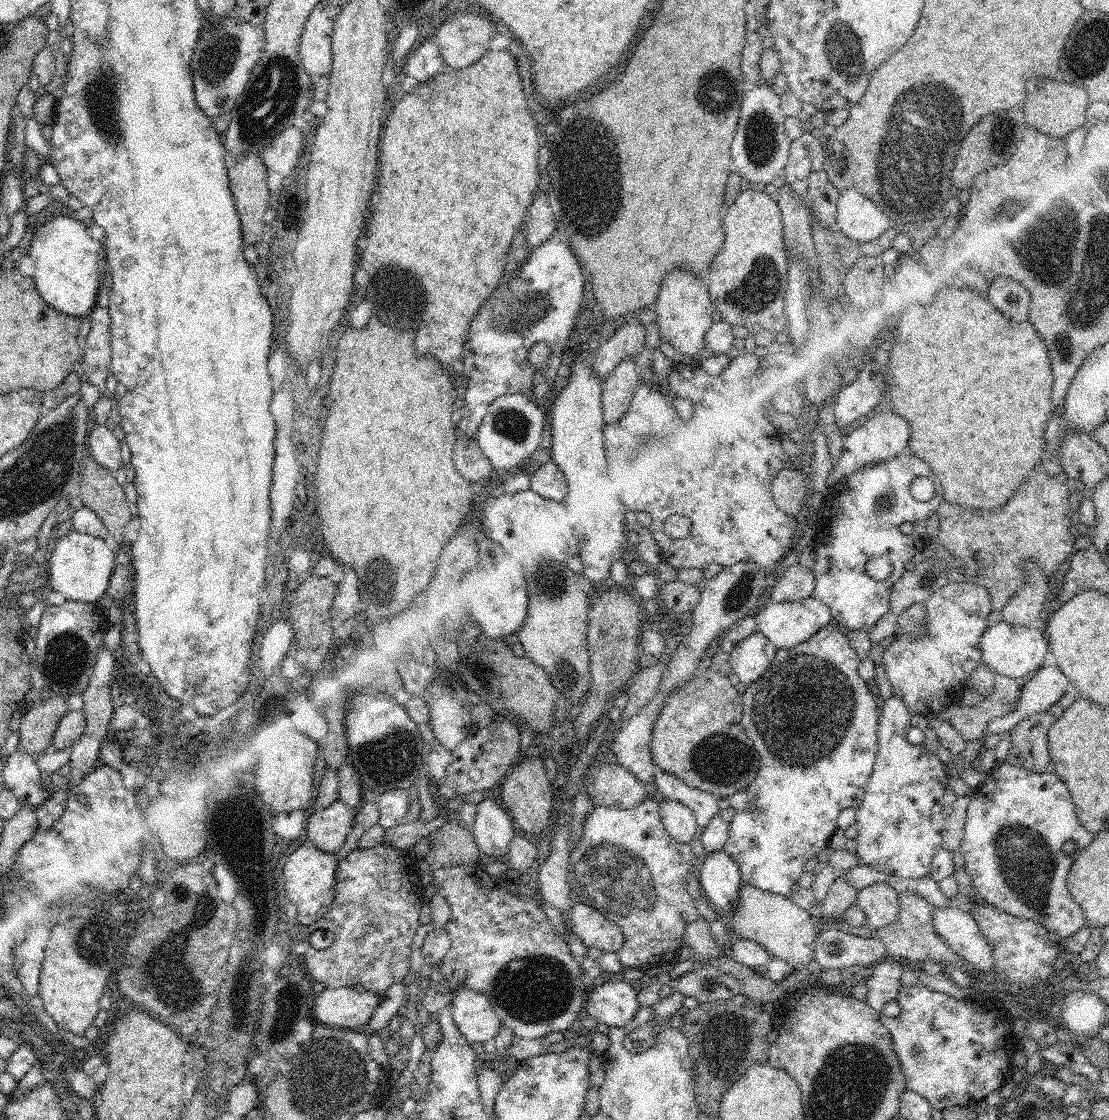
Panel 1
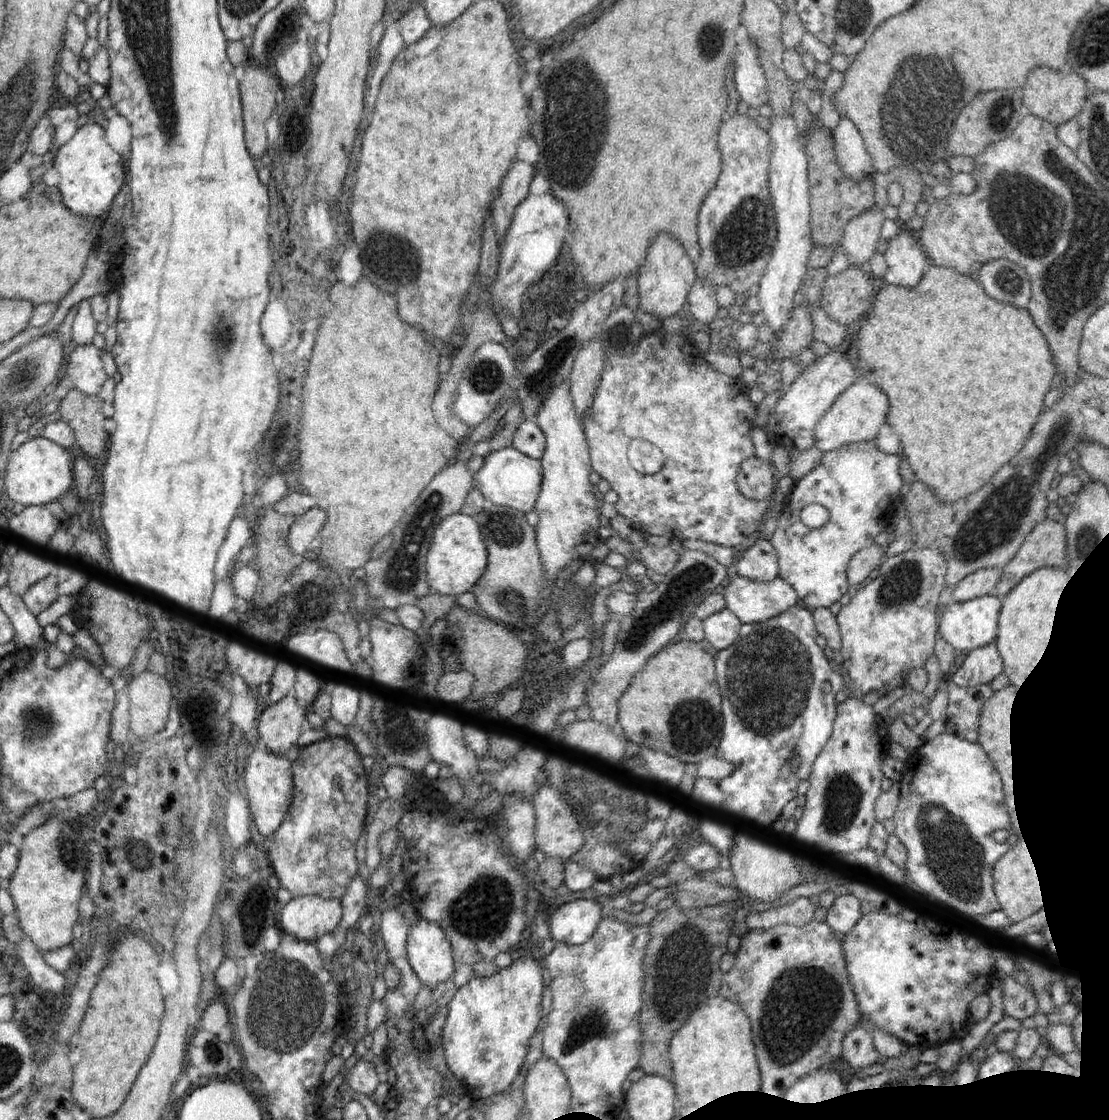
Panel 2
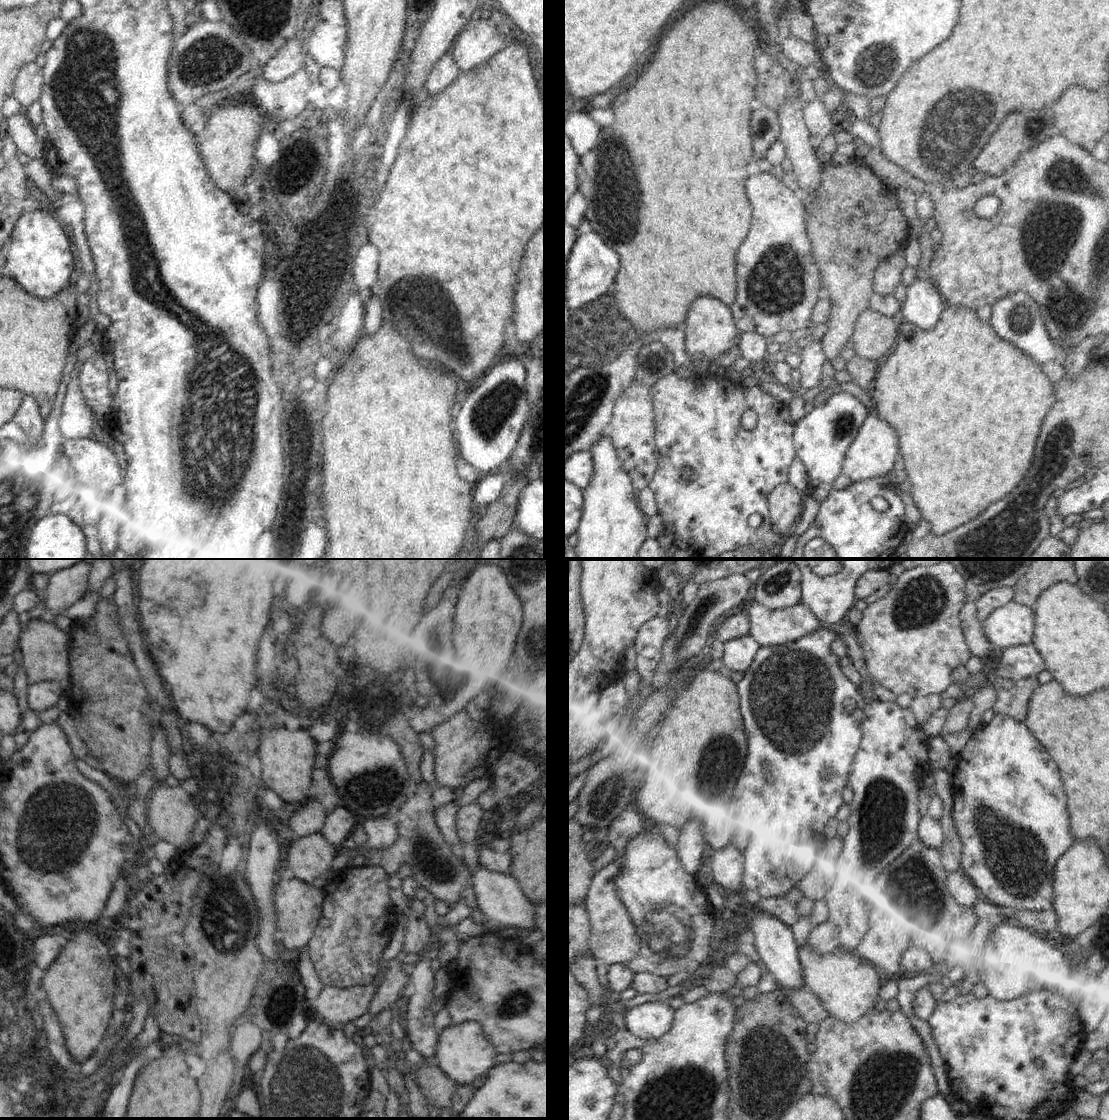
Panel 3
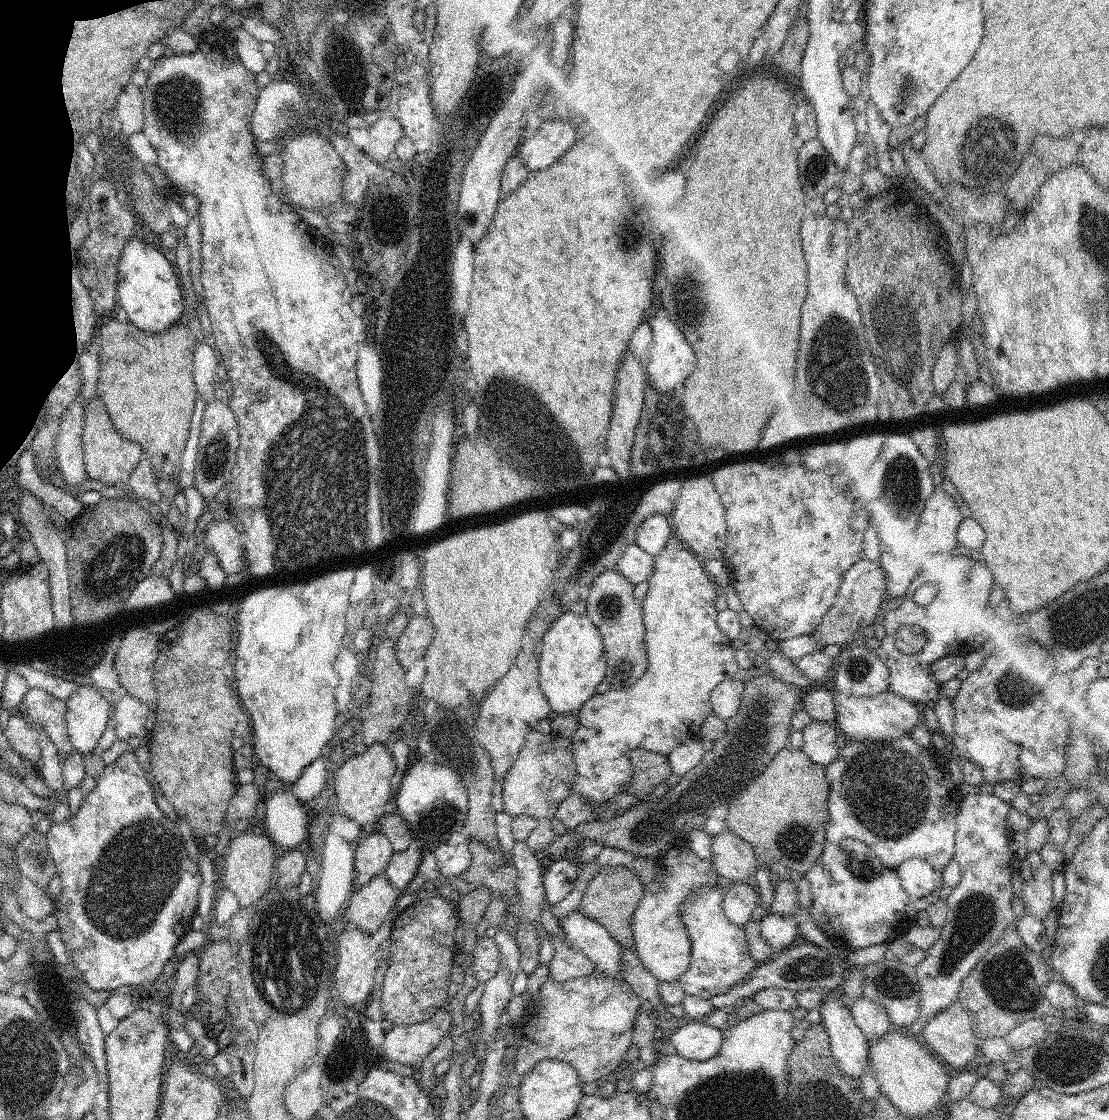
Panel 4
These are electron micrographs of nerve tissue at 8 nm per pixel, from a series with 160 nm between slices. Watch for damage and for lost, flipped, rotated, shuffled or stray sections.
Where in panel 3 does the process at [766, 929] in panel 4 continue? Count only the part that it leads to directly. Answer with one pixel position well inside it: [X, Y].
[728, 867]

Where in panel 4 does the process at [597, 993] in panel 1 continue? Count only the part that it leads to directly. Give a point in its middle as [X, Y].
[698, 1042]

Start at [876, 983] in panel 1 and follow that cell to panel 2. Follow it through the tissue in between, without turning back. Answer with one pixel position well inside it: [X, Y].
[846, 912]

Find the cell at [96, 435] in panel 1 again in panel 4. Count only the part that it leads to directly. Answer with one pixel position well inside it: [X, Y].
[220, 537]

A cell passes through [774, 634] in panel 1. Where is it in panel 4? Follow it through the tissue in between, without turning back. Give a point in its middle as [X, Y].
[888, 717]

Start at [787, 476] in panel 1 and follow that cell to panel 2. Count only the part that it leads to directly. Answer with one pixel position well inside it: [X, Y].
[757, 482]

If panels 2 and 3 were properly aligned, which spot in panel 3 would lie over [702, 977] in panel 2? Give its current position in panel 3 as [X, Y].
[781, 1066]

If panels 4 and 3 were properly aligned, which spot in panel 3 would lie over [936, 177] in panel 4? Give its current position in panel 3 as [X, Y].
[897, 143]

